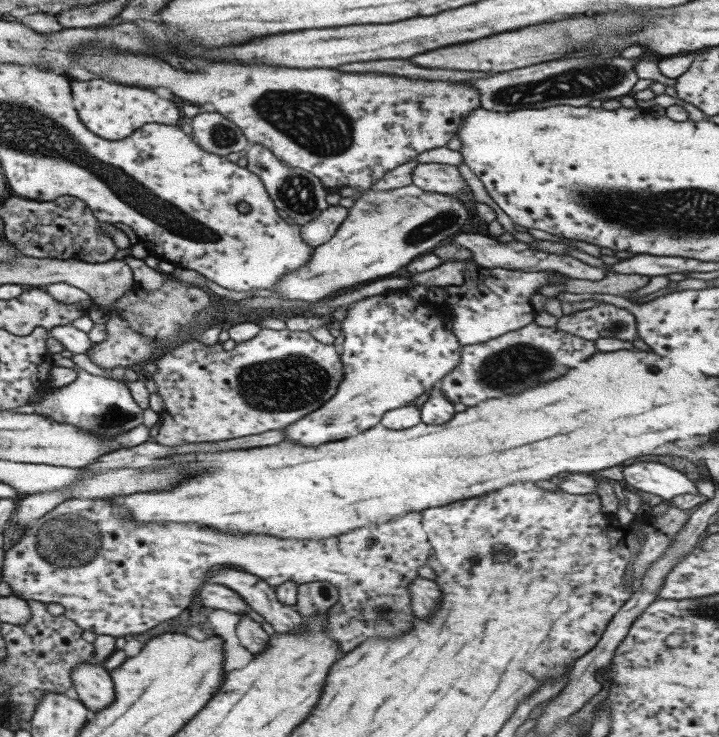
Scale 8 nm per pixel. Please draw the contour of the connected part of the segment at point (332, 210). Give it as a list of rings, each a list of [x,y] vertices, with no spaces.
[[[330,205],[316,219],[302,225],[302,229],[300,229],[302,240],[308,246],[314,247],[327,243],[336,233],[336,229],[340,227],[340,223],[344,221],[346,215],[348,215],[348,208],[341,205]]]

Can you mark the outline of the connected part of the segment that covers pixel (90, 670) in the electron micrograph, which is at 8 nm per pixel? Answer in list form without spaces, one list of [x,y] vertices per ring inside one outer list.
[[[82,662],[72,670],[71,677],[82,704],[92,712],[100,712],[100,708],[114,702],[114,686],[102,663]]]

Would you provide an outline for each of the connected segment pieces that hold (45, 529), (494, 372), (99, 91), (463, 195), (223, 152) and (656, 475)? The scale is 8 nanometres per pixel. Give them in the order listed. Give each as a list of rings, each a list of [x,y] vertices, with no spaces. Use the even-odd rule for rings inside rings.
[[[66,499],[66,502],[62,501],[60,505],[56,505],[50,512],[46,513],[44,517],[36,519],[34,524],[26,528],[22,537],[14,544],[8,551],[4,553],[4,561],[2,564],[2,582],[6,582],[12,589],[12,594],[16,595],[22,600],[34,600],[43,602],[44,604],[50,604],[50,602],[56,602],[64,607],[64,616],[70,618],[70,620],[76,622],[83,630],[88,632],[94,632],[94,634],[101,635],[107,634],[108,636],[115,636],[120,638],[126,634],[136,635],[142,634],[158,626],[160,622],[164,622],[168,619],[176,618],[180,616],[180,613],[185,609],[192,606],[190,602],[194,600],[194,592],[198,590],[198,586],[204,582],[204,578],[208,576],[208,570],[214,566],[214,564],[236,564],[240,568],[244,568],[246,572],[262,578],[264,582],[268,582],[272,588],[280,586],[282,582],[296,582],[296,584],[304,584],[308,582],[330,582],[338,588],[340,594],[338,601],[333,604],[327,611],[328,618],[326,622],[326,630],[328,630],[328,636],[332,640],[336,640],[336,644],[340,646],[340,650],[345,654],[354,650],[358,644],[368,640],[368,638],[396,638],[396,636],[402,636],[404,632],[408,632],[412,628],[412,620],[416,617],[412,612],[412,605],[410,605],[410,591],[408,591],[408,584],[414,582],[419,577],[418,568],[426,566],[430,556],[434,554],[432,546],[428,542],[428,536],[422,528],[422,514],[420,512],[408,512],[408,514],[400,515],[398,517],[392,517],[392,519],[382,520],[380,523],[370,523],[362,528],[348,531],[348,533],[340,534],[338,536],[332,536],[330,538],[316,539],[291,539],[291,538],[274,538],[274,536],[266,536],[266,534],[228,534],[228,532],[218,532],[214,528],[208,528],[208,526],[200,526],[200,524],[178,524],[178,522],[164,522],[164,524],[150,524],[150,523],[138,523],[130,517],[128,511],[124,511],[122,507],[116,507],[112,505],[110,501],[106,499]]]
[[[531,324],[503,336],[475,345],[462,346],[459,364],[440,381],[438,388],[450,402],[474,406],[502,394],[518,394],[538,382],[548,382],[572,372],[599,352],[596,343],[551,328]]]
[[[88,80],[88,82],[72,82],[70,84],[74,108],[78,110],[80,120],[84,126],[106,140],[122,140],[130,136],[134,130],[148,122],[160,122],[160,124],[176,124],[180,118],[180,112],[174,102],[160,98],[152,90],[144,88],[132,88],[122,84],[112,84],[106,80]]]
[[[420,163],[412,170],[412,184],[426,192],[458,198],[475,215],[476,202],[472,190],[456,165]]]
[[[218,111],[198,114],[191,124],[193,139],[206,152],[226,157],[230,152],[244,153],[250,146],[242,129]]]
[[[658,462],[626,466],[623,479],[642,492],[658,494],[664,501],[671,501],[678,494],[699,494],[698,487],[686,474]]]

